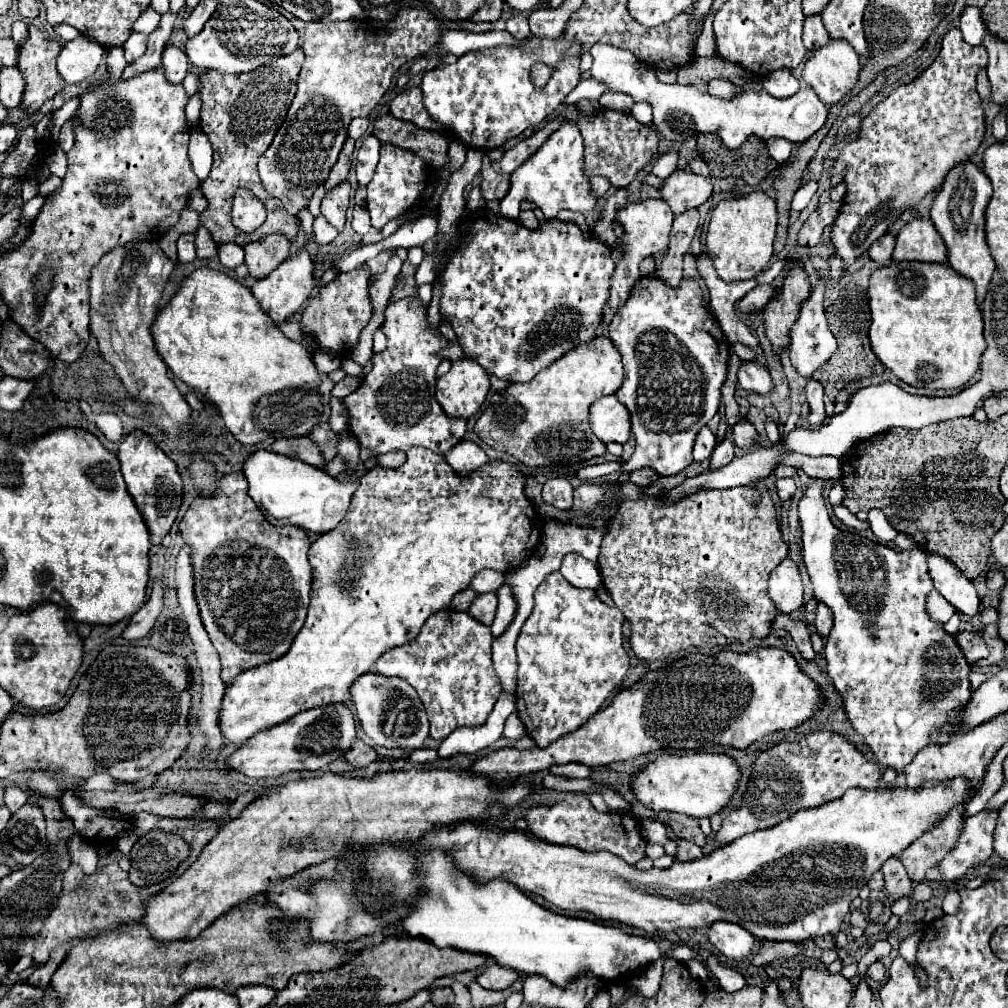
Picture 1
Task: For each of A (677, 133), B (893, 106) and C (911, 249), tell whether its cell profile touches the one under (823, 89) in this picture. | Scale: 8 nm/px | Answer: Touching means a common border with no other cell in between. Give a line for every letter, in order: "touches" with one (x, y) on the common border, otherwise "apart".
A: touches (816, 95)
B: apart
C: apart

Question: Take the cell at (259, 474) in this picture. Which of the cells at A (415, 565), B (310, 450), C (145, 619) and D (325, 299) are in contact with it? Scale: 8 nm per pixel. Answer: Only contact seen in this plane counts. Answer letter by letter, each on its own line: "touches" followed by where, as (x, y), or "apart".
A: touches (346, 510)
B: touches (297, 459)
C: apart
D: apart

